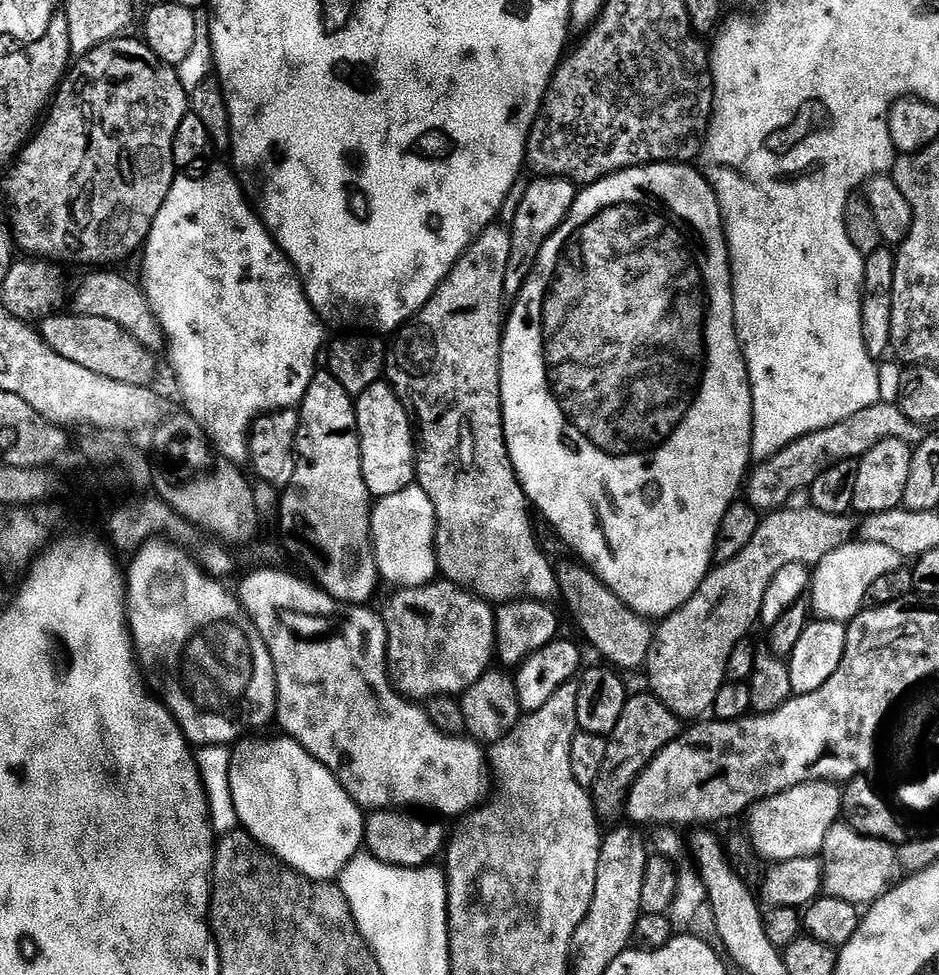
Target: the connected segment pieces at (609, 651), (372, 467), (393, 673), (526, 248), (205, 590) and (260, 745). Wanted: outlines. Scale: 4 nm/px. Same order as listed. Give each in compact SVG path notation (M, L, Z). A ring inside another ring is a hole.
M575 559L564 560L555 565L556 586L559 599L564 599L570 615L576 619L580 632L605 656L609 665L617 669L643 669L648 662L648 651L652 648L654 628L645 617L631 612L605 584L596 577L596 573Z
M381 382L367 388L355 397L356 433L360 436L362 478L366 478L366 490L376 500L390 498L398 490L406 490L416 478L416 438L414 425L402 406L392 385Z
M433 582L423 584L421 588L401 588L395 594L397 596L385 606L384 612L382 611L382 619L388 635L388 674L391 683L401 696L413 702L425 702L424 700L432 700L435 696L453 696L456 698L470 686L474 686L474 682L478 682L484 677L484 673L489 671L490 664L488 662L493 660L496 647L496 614L489 601L481 600L451 582Z
M541 176L533 181L533 184L525 190L524 197L521 198L520 205L512 216L512 224L510 223L512 245L504 283L504 295L508 298L516 297L522 290L542 246L552 237L554 230L558 230L558 226L564 223L566 214L570 214L576 201L578 188L573 181L565 180L562 176Z
M151 540L142 545L131 557L132 565L126 568L126 607L128 609L128 630L132 634L132 646L136 650L136 659L143 668L172 668L180 644L192 644L192 624L200 620L212 620L208 612L237 612L241 608L235 595L232 596L223 588L217 577L208 575L199 563L196 564L187 556L183 547L162 540ZM156 584L164 584L156 592Z
M283 734L277 736L277 740L248 740L252 738L244 738L231 745L230 751L233 752L233 756L232 761L228 764L228 788L232 791L232 804L236 807L236 816L244 823L241 824L243 831L250 833L255 838L257 844L271 852L277 860L299 872L301 876L306 876L309 880L315 880L317 882L335 881L350 861L361 851L364 844L365 813L362 811L360 805L355 804L350 799L348 791L337 782L334 774L330 774L330 770L326 770L326 766L322 766L322 762L315 760L297 740Z

